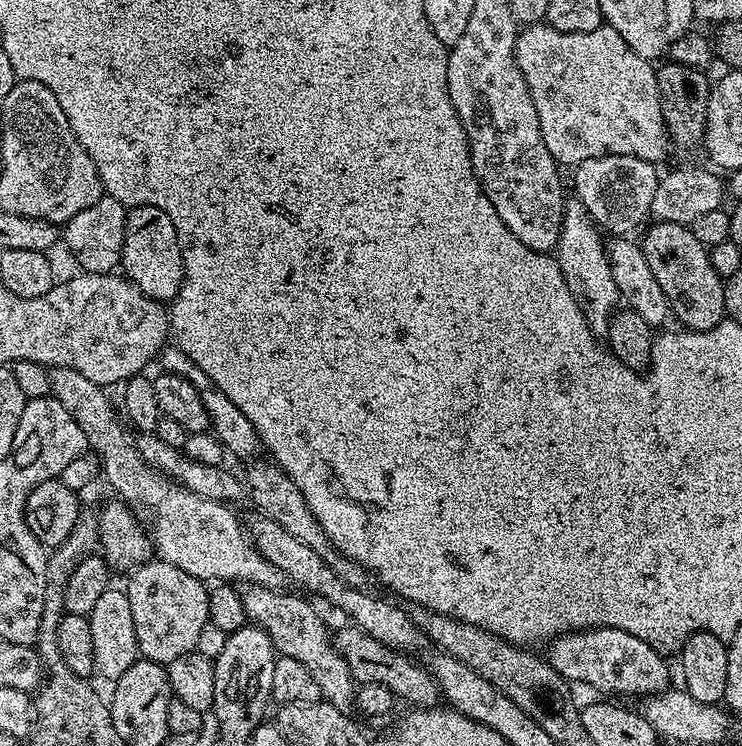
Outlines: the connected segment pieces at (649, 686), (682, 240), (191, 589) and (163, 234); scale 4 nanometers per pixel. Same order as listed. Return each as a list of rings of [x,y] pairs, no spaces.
[[[583,628],[580,632],[564,632],[555,636],[547,648],[549,666],[573,685],[589,684],[596,692],[613,692],[616,698],[647,698],[669,691],[668,664],[664,661],[667,659],[654,646],[642,642],[642,638],[626,634],[626,630]]]
[[[655,221],[649,226],[640,245],[658,286],[662,287],[662,292],[667,296],[673,317],[676,316],[689,331],[705,332],[706,329],[716,328],[726,316],[724,280],[712,266],[709,249],[695,237],[689,225]]]
[[[153,558],[146,564],[141,564],[131,573],[126,585],[130,598],[130,615],[134,617],[134,634],[138,638],[138,650],[145,660],[153,660],[156,664],[167,666],[174,658],[182,658],[182,654],[196,651],[198,634],[210,623],[208,619],[208,593],[205,581],[186,574],[170,562]]]
[[[138,206],[127,209],[120,262],[123,275],[147,296],[161,302],[171,302],[176,299],[180,287],[184,284],[184,255],[178,242],[178,230],[174,230],[174,222],[170,222],[170,214],[166,214],[166,210],[158,210],[158,206]]]

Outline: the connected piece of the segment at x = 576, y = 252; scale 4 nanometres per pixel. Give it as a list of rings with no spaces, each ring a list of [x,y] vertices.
[[[577,198],[565,199],[564,217],[554,255],[562,270],[562,278],[566,278],[566,286],[570,286],[570,294],[574,294],[588,325],[597,334],[607,333],[608,321],[612,319],[612,313],[617,311],[618,301],[621,299],[614,274],[610,270],[606,240],[603,238],[605,239],[601,229],[586,210],[586,206],[582,206]]]

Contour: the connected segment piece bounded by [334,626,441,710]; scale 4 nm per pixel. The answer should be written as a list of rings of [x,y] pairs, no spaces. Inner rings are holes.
[[[347,626],[340,633],[335,633],[334,643],[336,649],[346,658],[346,666],[350,666],[350,674],[357,682],[362,684],[377,684],[386,686],[397,701],[406,700],[408,705],[420,710],[437,707],[441,699],[440,687],[436,684],[423,663],[415,664],[411,655],[394,650],[390,646],[382,646],[378,638],[370,638],[362,629]]]

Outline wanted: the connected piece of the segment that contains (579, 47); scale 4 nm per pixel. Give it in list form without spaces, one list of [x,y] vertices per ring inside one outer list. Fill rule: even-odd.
[[[546,22],[529,24],[519,29],[516,61],[518,70],[522,70],[522,78],[526,78],[526,86],[532,91],[542,142],[557,165],[575,166],[584,159],[607,154],[633,155],[655,165],[670,152],[668,129],[664,127],[656,85],[656,68],[631,52],[614,29],[601,26],[582,34],[570,34],[554,30]]]

